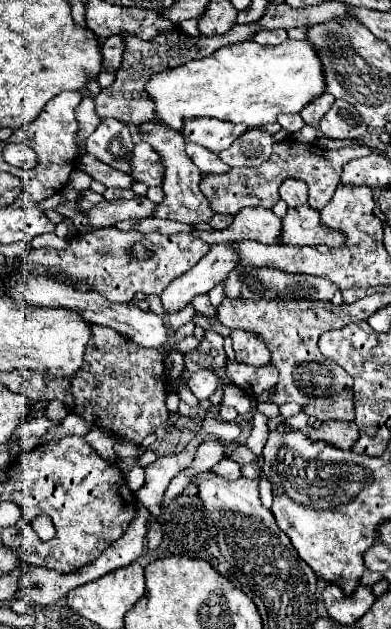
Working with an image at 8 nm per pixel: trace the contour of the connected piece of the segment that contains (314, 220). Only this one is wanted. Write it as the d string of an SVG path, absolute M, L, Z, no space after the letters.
M307 203L303 207L289 209L283 217L283 233L281 233L283 245L327 245L327 247L341 247L343 233L331 231L321 223L319 211L309 207Z

